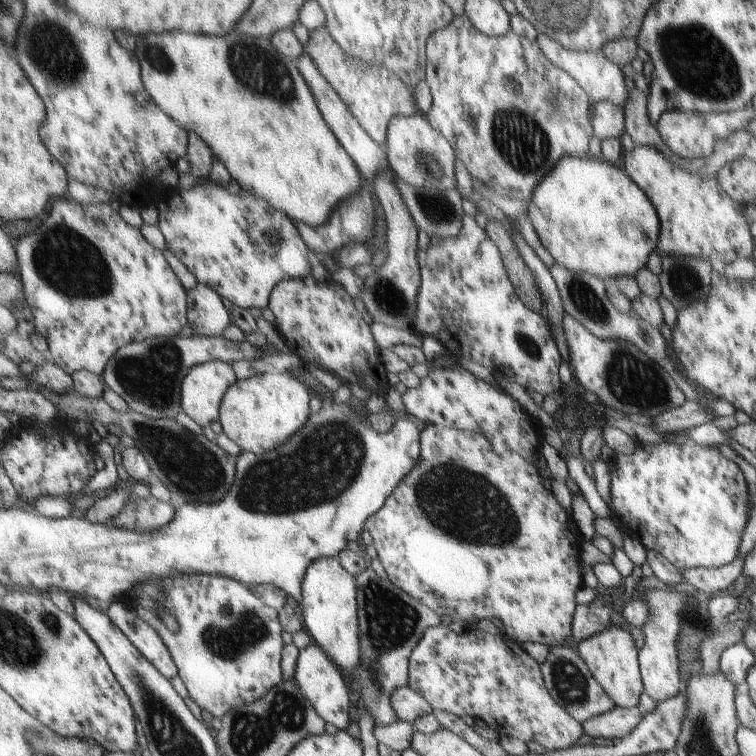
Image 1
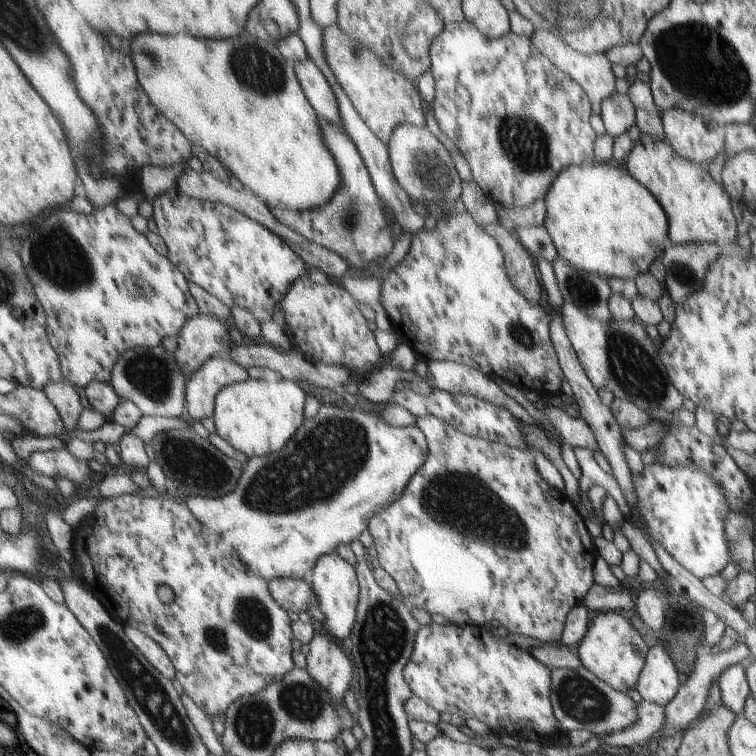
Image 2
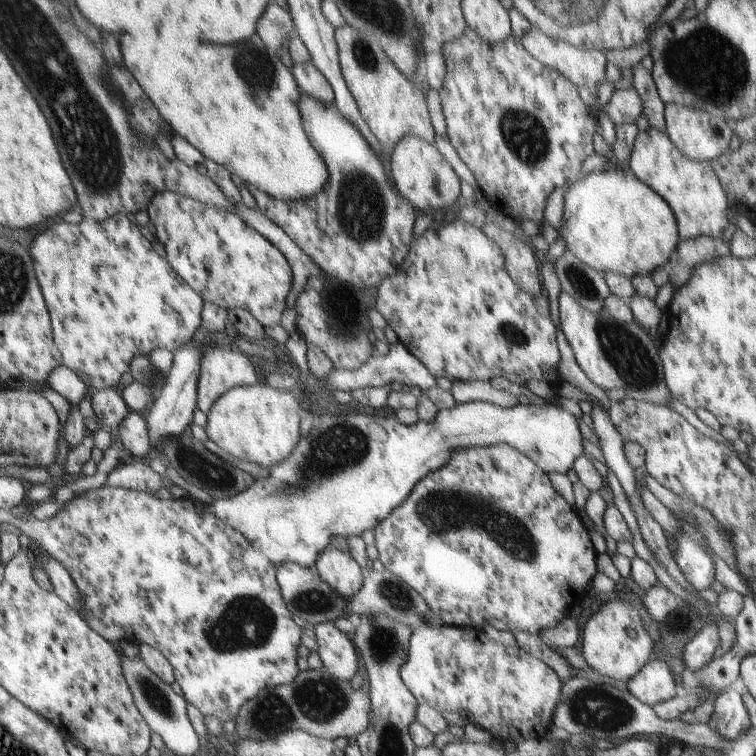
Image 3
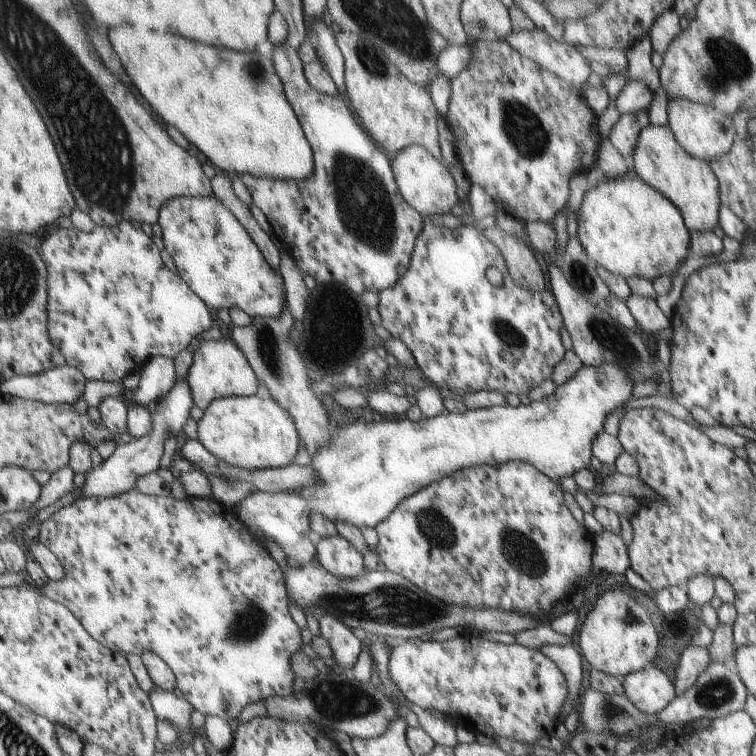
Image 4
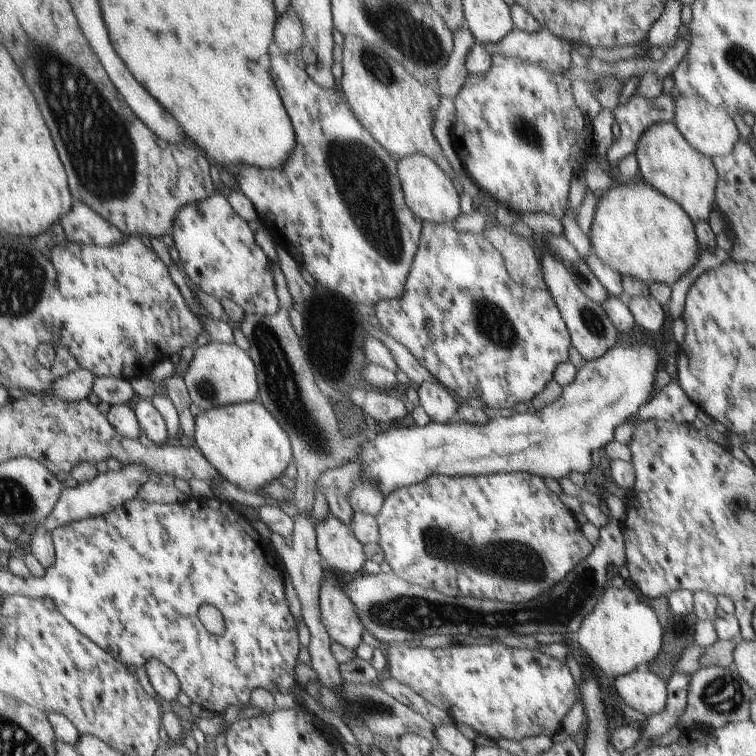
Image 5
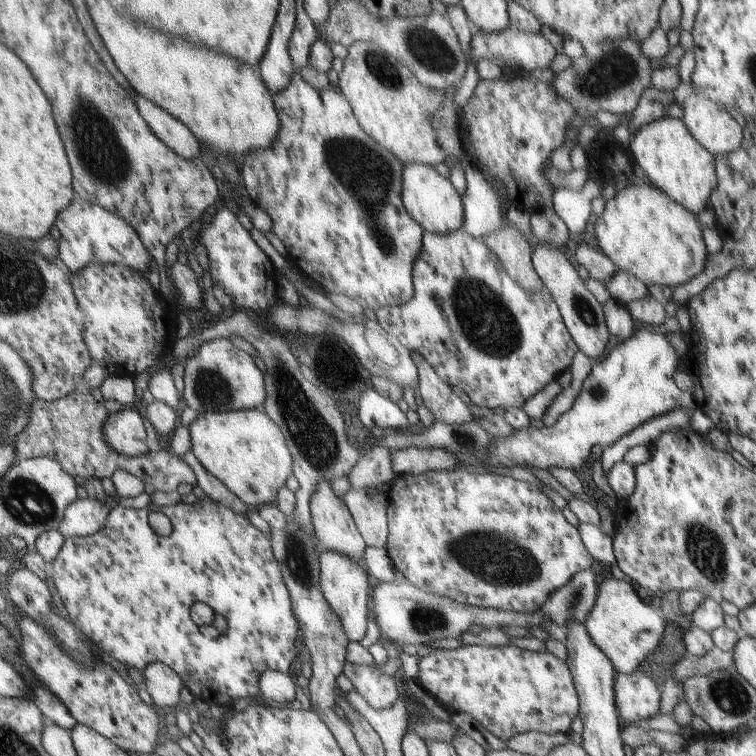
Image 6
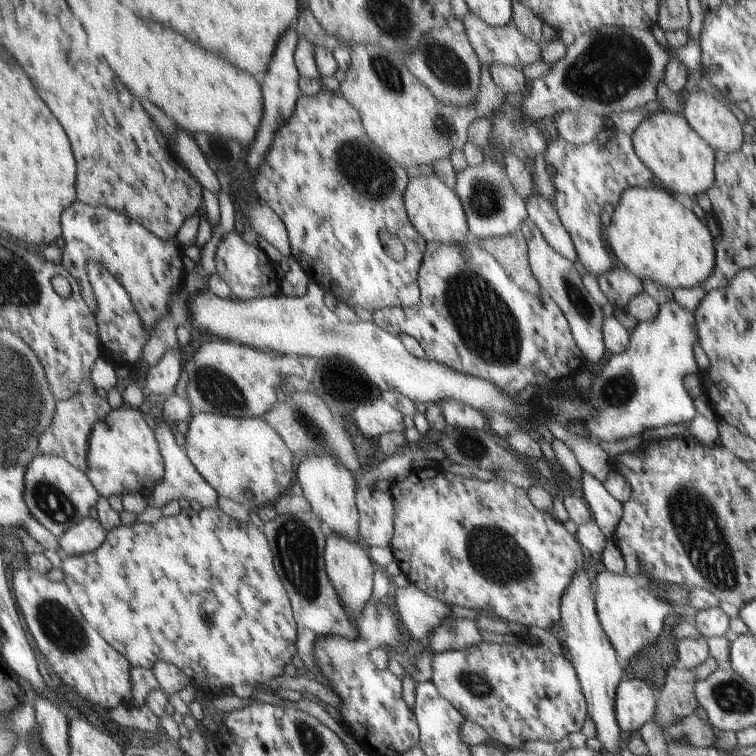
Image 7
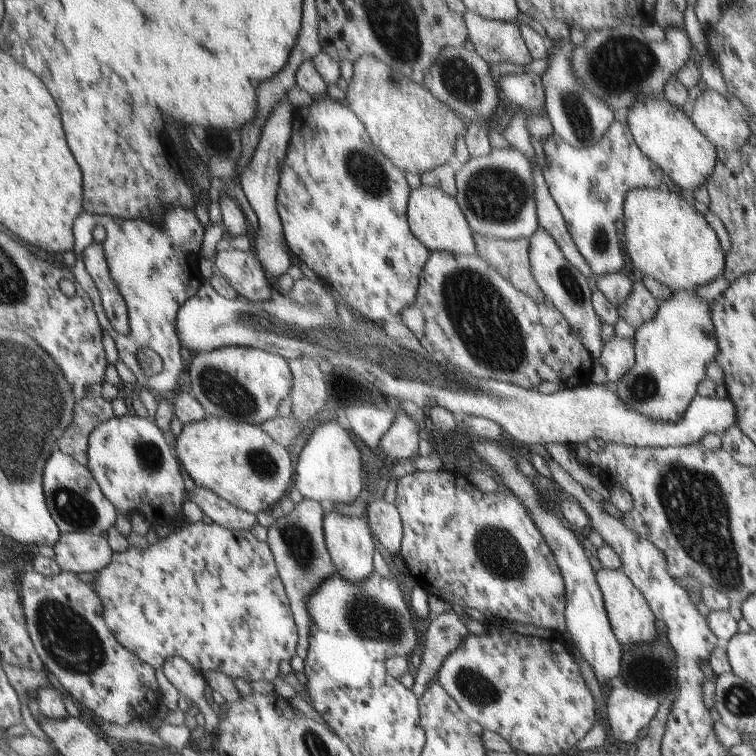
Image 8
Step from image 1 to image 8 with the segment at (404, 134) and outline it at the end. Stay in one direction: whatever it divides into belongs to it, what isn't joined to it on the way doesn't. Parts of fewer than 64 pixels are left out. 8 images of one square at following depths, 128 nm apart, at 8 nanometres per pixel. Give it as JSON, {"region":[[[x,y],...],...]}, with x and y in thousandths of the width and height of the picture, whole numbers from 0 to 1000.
{"region":[[[553,246],[545,250],[538,270],[538,290],[545,310],[563,325],[567,335],[574,332],[597,333],[598,336],[623,337],[627,333],[627,317],[620,294],[611,283],[611,274],[601,262],[587,257],[582,249]]]}

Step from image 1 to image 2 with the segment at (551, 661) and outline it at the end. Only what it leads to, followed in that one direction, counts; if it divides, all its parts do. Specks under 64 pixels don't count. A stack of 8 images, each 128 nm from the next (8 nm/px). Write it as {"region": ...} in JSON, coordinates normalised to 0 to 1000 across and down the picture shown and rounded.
{"region":[[[775,882],[762,884],[733,884],[729,886],[731,898],[731,913],[729,929],[733,931],[735,950],[739,951],[741,966],[749,971],[755,967],[778,966],[791,974],[802,974],[817,966],[828,966],[839,955],[844,955],[841,929],[825,915],[810,910],[798,899],[794,899]]]}

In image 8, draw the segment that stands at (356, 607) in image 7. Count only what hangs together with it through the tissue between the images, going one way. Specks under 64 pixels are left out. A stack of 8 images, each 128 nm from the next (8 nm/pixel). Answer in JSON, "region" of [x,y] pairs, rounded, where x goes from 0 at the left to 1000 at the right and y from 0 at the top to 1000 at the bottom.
{"region":[[[438,668],[433,669],[427,680],[427,702],[431,725],[444,749],[444,759],[450,765],[458,765],[460,770],[481,770],[495,755],[492,735],[500,725],[500,720],[492,709],[492,701],[487,696],[487,688],[481,681],[464,684],[438,675]]]}

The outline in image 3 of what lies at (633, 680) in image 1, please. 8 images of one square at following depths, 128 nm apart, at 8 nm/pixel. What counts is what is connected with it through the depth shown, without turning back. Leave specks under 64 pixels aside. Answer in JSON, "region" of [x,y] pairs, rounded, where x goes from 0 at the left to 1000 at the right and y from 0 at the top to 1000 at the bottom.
{"region":[[[808,787],[794,807],[775,820],[769,835],[770,865],[778,881],[800,897],[820,899],[820,902],[835,901],[849,889],[849,881],[854,881],[860,870],[862,847],[849,831],[841,804],[813,787]]]}

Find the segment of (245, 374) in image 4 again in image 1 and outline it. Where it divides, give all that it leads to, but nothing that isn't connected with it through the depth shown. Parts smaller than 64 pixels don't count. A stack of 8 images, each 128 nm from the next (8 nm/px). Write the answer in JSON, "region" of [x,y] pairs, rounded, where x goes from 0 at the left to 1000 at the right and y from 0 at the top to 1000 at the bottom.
{"region":[[[278,478],[254,484],[239,508],[238,534],[266,565],[288,556],[300,515],[315,503],[306,480]]]}

